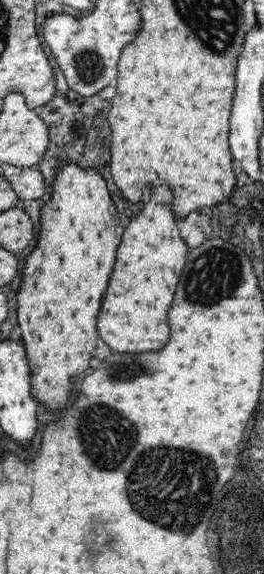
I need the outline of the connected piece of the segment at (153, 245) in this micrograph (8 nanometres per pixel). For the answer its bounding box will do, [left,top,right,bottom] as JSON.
[98,184,190,350]

